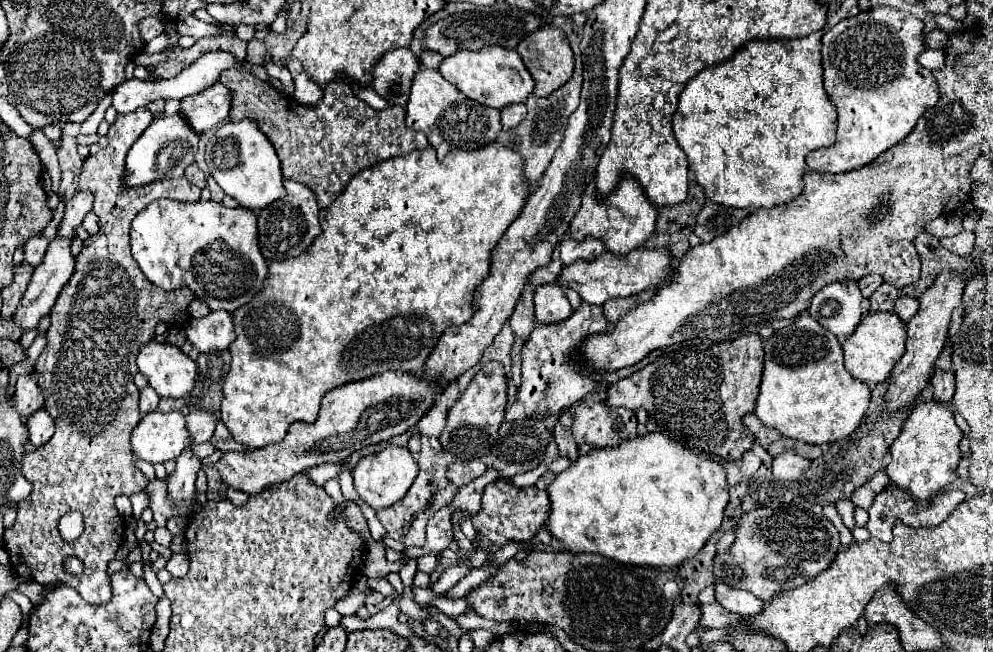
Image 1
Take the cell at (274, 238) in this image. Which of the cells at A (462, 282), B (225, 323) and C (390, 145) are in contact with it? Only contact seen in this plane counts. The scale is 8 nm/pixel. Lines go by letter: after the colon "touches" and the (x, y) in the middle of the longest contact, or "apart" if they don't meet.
A: touches (308, 247)
B: apart
C: touches (307, 187)

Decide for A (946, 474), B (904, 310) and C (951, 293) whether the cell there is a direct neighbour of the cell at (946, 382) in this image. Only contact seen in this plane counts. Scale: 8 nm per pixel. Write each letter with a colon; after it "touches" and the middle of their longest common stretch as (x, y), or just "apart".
A: touches (941, 401)
B: apart
C: touches (931, 374)

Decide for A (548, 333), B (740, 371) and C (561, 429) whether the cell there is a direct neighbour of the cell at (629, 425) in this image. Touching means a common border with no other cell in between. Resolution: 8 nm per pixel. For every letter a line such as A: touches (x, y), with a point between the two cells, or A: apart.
A: touches (574, 403)
B: touches (619, 406)
C: touches (570, 427)

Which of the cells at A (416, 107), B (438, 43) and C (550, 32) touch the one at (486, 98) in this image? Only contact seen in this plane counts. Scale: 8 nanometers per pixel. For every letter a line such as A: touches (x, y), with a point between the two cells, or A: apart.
A: touches (463, 94)
B: touches (480, 49)
C: touches (526, 69)

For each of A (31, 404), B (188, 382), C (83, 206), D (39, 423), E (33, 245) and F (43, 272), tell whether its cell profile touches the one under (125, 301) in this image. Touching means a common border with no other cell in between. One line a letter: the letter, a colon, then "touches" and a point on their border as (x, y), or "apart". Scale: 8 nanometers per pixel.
A: touches (39, 387)
B: touches (138, 353)
C: touches (92, 194)
D: touches (54, 427)
E: apart
F: touches (64, 285)

